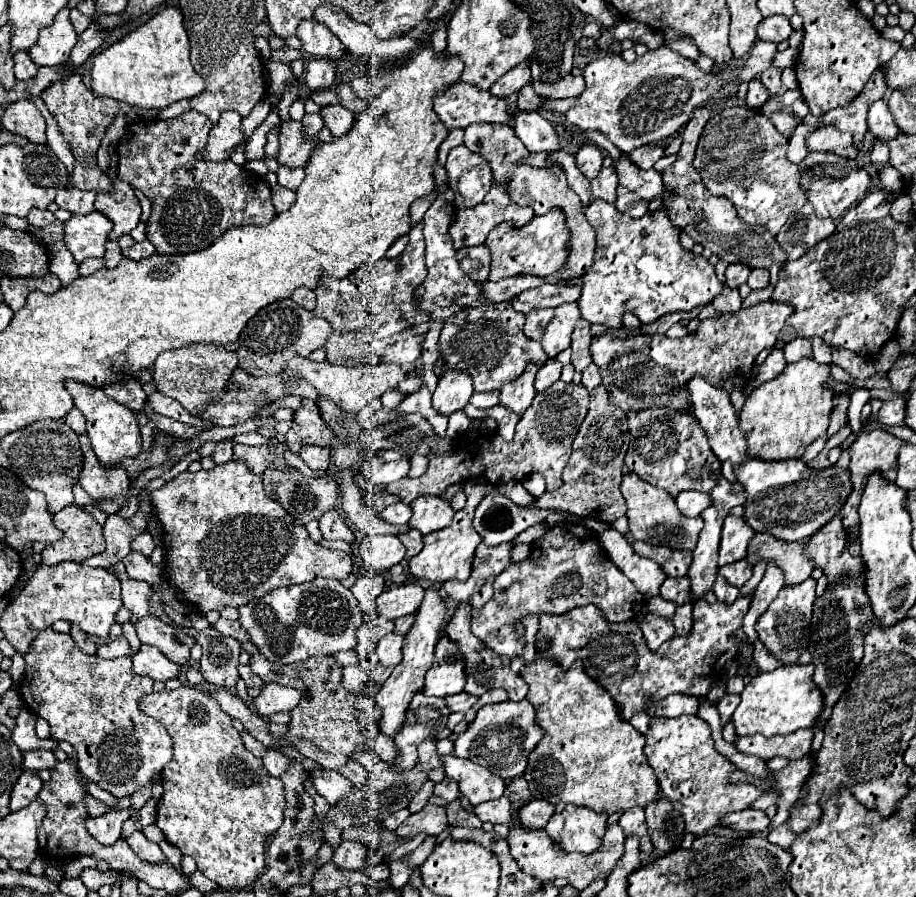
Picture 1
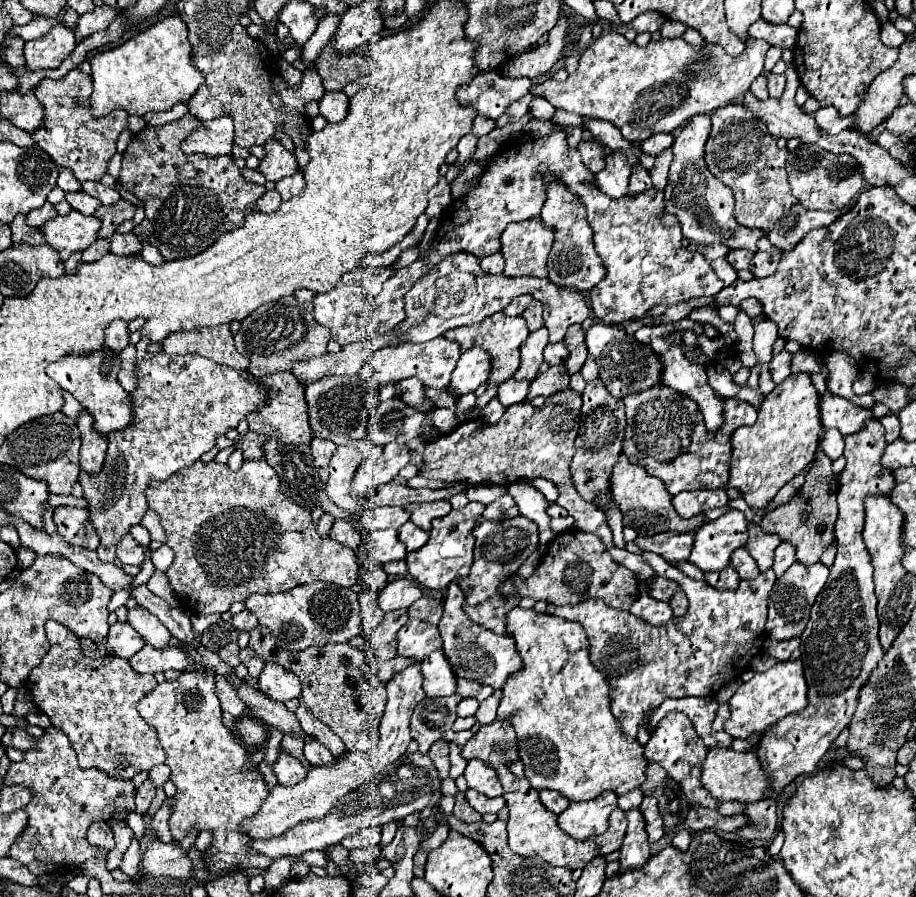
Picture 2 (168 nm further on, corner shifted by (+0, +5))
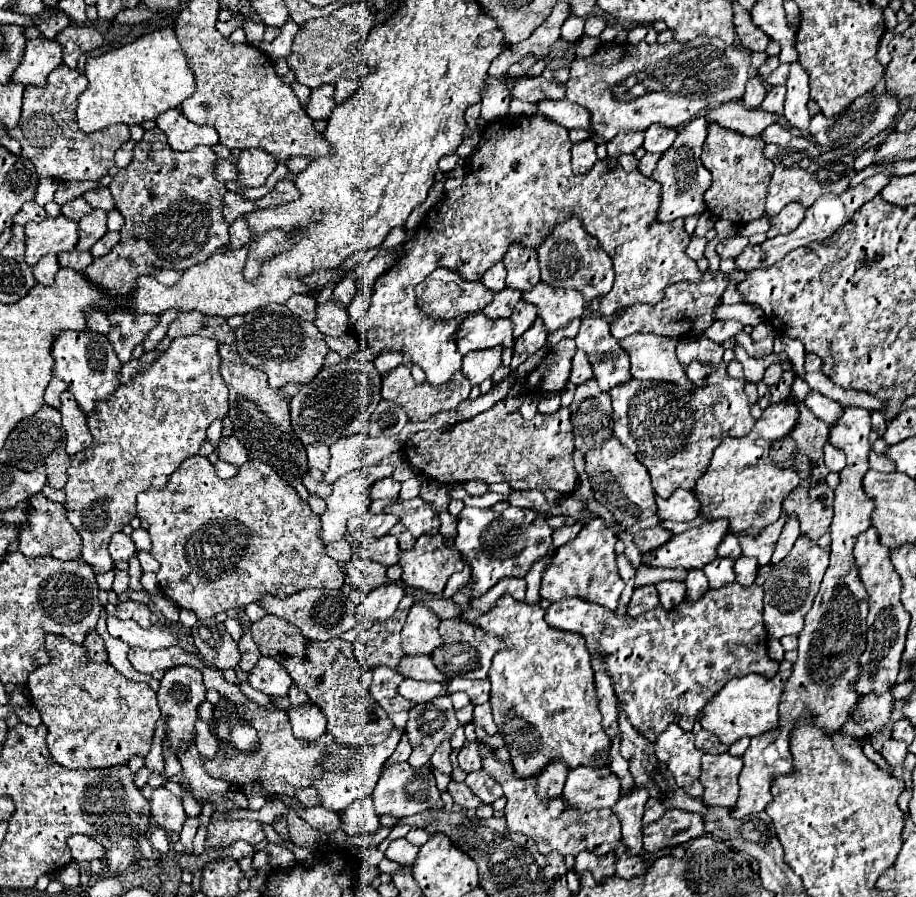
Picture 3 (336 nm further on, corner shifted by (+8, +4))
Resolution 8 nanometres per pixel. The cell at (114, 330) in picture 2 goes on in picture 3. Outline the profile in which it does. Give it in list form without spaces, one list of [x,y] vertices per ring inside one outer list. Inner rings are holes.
[[[85,310],[85,314],[87,314],[87,326],[89,326],[91,330],[107,335],[111,324],[109,324],[109,320],[107,320],[99,310]]]

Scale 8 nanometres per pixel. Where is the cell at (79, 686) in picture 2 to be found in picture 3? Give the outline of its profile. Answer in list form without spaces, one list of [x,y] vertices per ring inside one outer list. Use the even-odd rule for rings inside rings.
[[[45,636],[45,648],[51,658],[47,666],[37,668],[29,674],[27,688],[31,702],[41,712],[43,724],[47,726],[47,748],[53,760],[65,768],[111,768],[117,764],[127,764],[131,756],[147,756],[151,750],[151,738],[155,732],[155,722],[161,716],[157,706],[157,696],[147,682],[131,682],[119,674],[109,662],[95,664],[89,662],[83,646],[73,644],[65,636]]]

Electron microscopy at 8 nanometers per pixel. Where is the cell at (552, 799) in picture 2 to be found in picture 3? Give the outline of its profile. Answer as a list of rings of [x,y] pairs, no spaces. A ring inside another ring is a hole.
[[[549,762],[545,774],[537,776],[537,780],[539,780],[539,784],[537,784],[539,796],[543,800],[557,798],[563,792],[563,784],[565,784],[567,772],[569,772],[569,766],[565,766],[563,762]]]

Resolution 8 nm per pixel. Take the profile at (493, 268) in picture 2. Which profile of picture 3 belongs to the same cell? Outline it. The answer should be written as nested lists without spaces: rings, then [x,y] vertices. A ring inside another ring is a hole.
[[[497,262],[495,266],[491,266],[491,268],[485,272],[485,276],[483,276],[481,282],[483,282],[485,288],[489,288],[491,292],[499,292],[499,290],[505,288],[505,276],[507,276],[507,270],[505,270],[503,262]]]

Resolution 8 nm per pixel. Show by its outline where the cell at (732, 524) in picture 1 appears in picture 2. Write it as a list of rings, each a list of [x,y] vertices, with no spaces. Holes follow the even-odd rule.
[[[737,509],[727,511],[715,521],[703,523],[695,531],[693,553],[689,557],[701,571],[719,571],[729,565],[735,549],[747,543],[747,521]]]

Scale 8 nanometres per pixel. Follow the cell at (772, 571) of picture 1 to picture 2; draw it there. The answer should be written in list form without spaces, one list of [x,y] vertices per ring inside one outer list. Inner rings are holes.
[[[781,543],[777,549],[775,549],[775,565],[773,565],[773,571],[777,577],[781,577],[789,565],[795,563],[795,553],[793,553],[793,545],[789,543]]]

